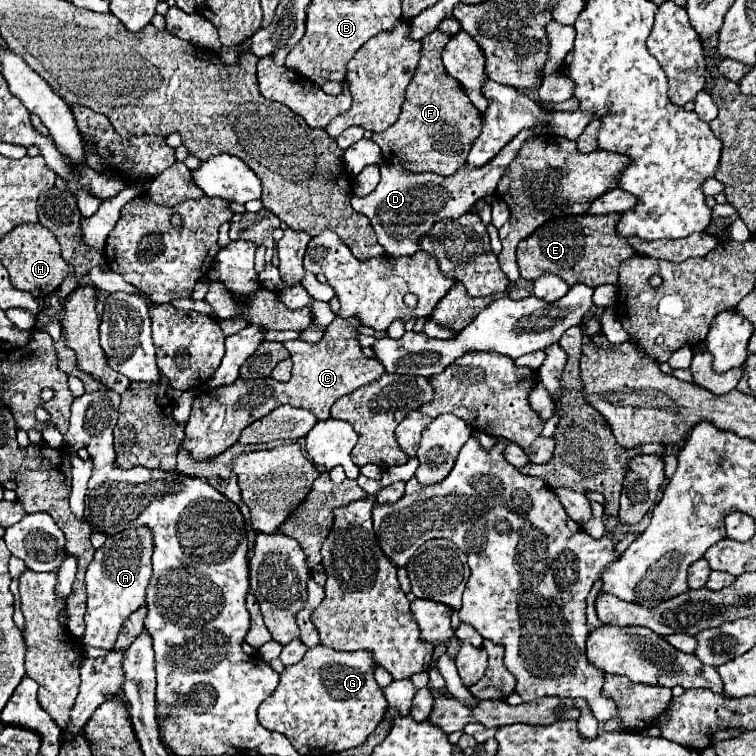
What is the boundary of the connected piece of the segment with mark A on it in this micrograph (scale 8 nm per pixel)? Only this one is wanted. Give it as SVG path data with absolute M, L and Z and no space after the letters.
M146 527L116 533L110 539L106 539L106 543L94 553L94 559L86 571L88 611L86 611L86 635L82 639L86 645L110 651L126 617L146 603L146 587L152 577L150 557L152 557L152 533Z

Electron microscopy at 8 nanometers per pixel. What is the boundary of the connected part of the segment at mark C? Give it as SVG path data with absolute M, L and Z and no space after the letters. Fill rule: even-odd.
M336 317L330 325L324 337L318 343L306 343L302 339L296 341L284 341L288 347L290 359L294 363L292 377L288 383L274 381L272 377L266 379L236 379L232 385L220 387L220 389L208 389L202 395L194 399L190 419L186 423L186 437L180 443L180 449L188 451L192 457L206 461L212 457L218 457L224 453L232 443L238 441L240 433L252 425L254 421L268 415L272 409L280 405L294 405L294 407L306 407L314 411L318 419L330 417L330 407L336 399L352 393L354 389L368 385L376 381L384 367L370 357L364 357L360 351L356 333L360 323L356 317L342 319Z

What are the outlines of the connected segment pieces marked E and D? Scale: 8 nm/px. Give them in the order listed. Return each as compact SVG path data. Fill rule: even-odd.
M566 215L566 219L552 219L540 225L530 237L520 241L516 257L520 275L528 281L538 279L544 273L562 277L568 285L586 283L598 287L604 283L618 283L618 267L624 259L634 257L636 251L624 237L616 235L620 215Z
M524 129L488 165L482 165L482 167L462 165L458 173L450 177L436 175L436 173L412 173L404 169L402 165L382 163L380 183L376 185L376 189L368 197L356 197L354 193L350 193L350 205L356 213L362 213L368 217L370 225L376 231L378 243L384 247L388 255L392 257L412 255L414 251L418 251L418 241L430 233L436 221L456 219L468 213L476 201L492 195L500 177L504 175L510 161L516 157L522 143L538 133L542 131Z

